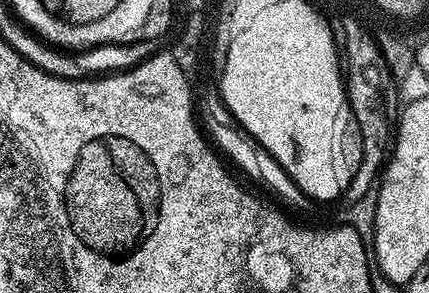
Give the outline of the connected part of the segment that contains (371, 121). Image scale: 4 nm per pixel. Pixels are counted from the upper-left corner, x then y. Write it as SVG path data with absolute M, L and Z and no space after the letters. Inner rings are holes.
M360 29L354 33L354 42L342 43L341 50L351 62L345 66L345 102L349 107L349 114L355 117L355 126L359 129L359 167L354 167L351 182L347 185L345 198L348 203L361 200L365 192L369 192L376 185L381 171L385 166L385 159L389 154L389 143L393 138L393 126L387 123L387 110L383 107L383 76L385 65L383 54L372 34L372 31Z

